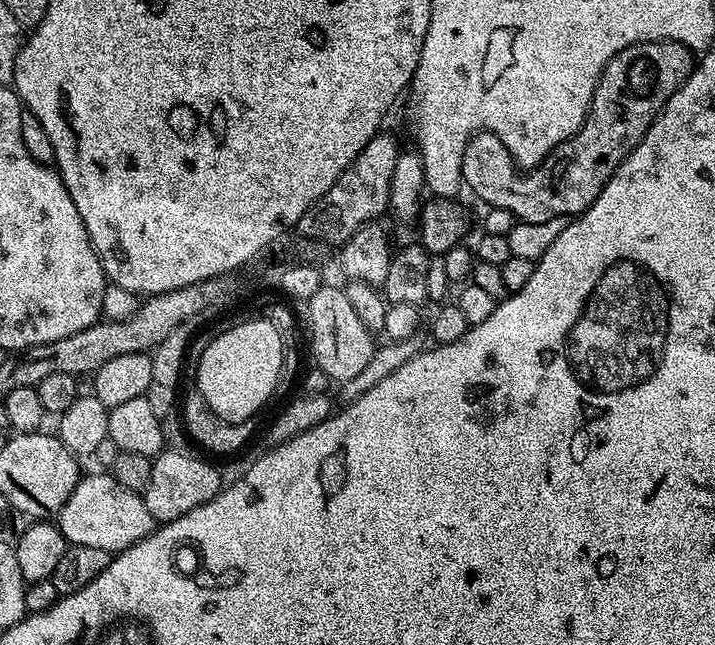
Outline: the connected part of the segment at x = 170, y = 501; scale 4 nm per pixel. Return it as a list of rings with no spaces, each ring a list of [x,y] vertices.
[[[185,450],[180,454],[161,451],[152,460],[150,482],[142,493],[146,502],[146,510],[150,510],[153,521],[168,524],[171,520],[182,518],[182,514],[190,514],[190,510],[198,510],[206,502],[213,500],[222,491],[220,472],[203,455],[191,456],[191,451]]]

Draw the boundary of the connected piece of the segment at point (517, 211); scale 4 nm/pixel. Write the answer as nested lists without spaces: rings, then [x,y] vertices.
[[[655,40],[649,44],[635,44],[622,50],[606,65],[604,73],[600,75],[584,125],[566,142],[559,144],[539,166],[523,174],[508,158],[492,160],[489,164],[482,165],[480,173],[476,176],[477,198],[485,200],[488,208],[510,210],[510,214],[520,222],[544,223],[559,216],[579,217],[596,201],[598,194],[602,194],[606,182],[618,170],[620,163],[640,145],[649,126],[656,121],[656,115],[681,88],[684,79],[692,73],[693,67],[693,53],[677,40]]]

